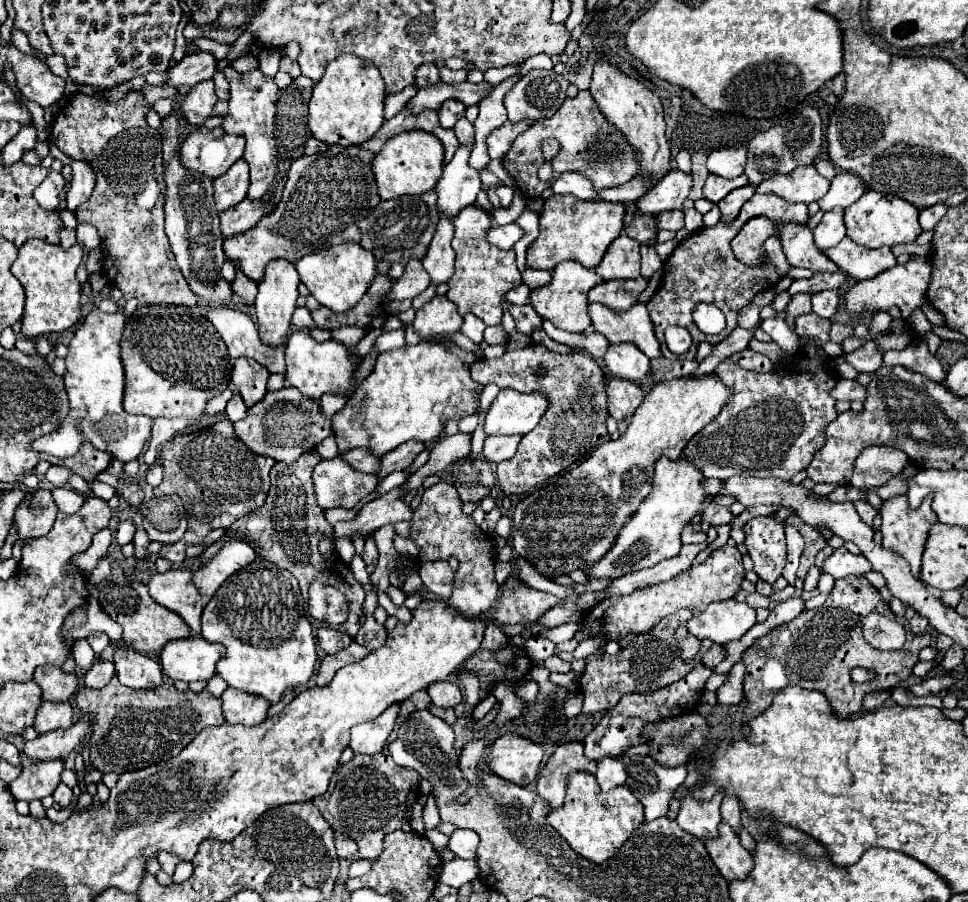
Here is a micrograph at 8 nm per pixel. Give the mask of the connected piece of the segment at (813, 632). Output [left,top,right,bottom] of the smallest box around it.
[743,576,933,732]

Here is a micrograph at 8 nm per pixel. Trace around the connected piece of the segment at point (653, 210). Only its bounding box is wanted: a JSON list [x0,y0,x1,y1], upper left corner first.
[637,170,693,216]

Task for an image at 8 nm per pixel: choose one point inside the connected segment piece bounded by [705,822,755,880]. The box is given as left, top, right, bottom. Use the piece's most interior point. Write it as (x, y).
(734, 862)

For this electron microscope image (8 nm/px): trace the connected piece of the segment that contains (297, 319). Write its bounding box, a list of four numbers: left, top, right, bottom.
[291,307,316,329]

